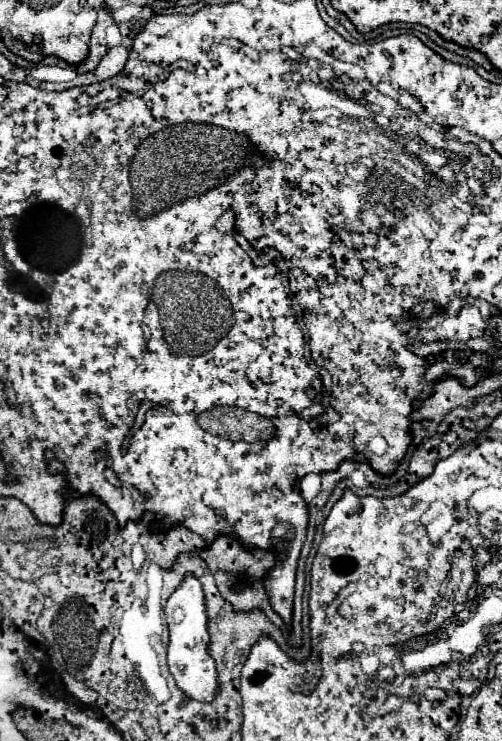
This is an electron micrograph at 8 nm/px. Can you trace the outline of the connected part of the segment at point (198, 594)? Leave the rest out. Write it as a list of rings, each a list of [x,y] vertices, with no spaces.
[[[187,575],[181,583],[181,587],[169,597],[165,603],[165,615],[169,623],[169,671],[175,677],[179,689],[183,689],[189,697],[199,701],[211,701],[215,697],[215,691],[219,687],[217,683],[217,671],[215,661],[207,653],[209,633],[207,633],[207,613],[205,613],[205,595],[199,579],[193,575]]]

